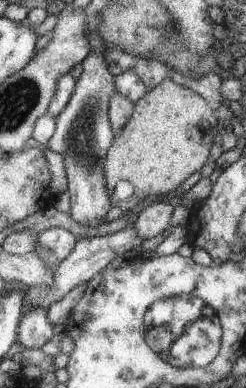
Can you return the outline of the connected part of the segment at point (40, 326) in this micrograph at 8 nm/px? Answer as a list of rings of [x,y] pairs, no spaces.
[[[45,309],[25,310],[21,325],[19,325],[17,347],[19,349],[41,349],[47,341],[55,337],[53,325]]]

